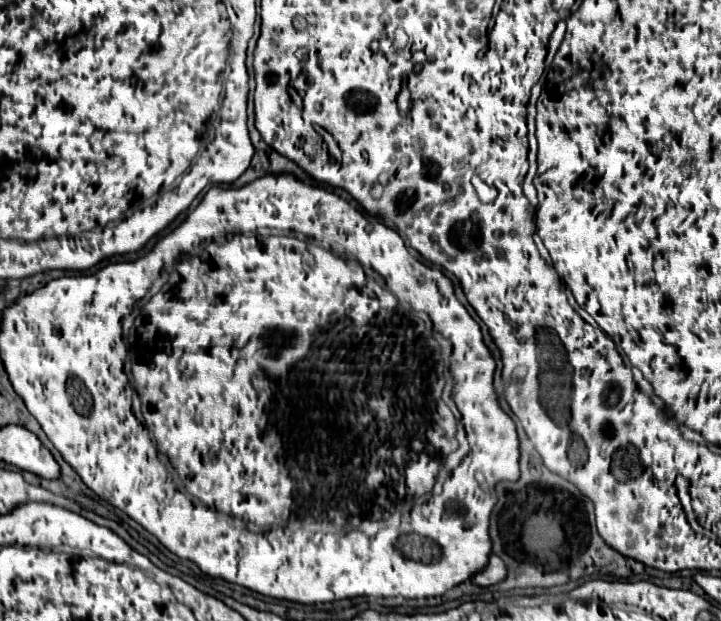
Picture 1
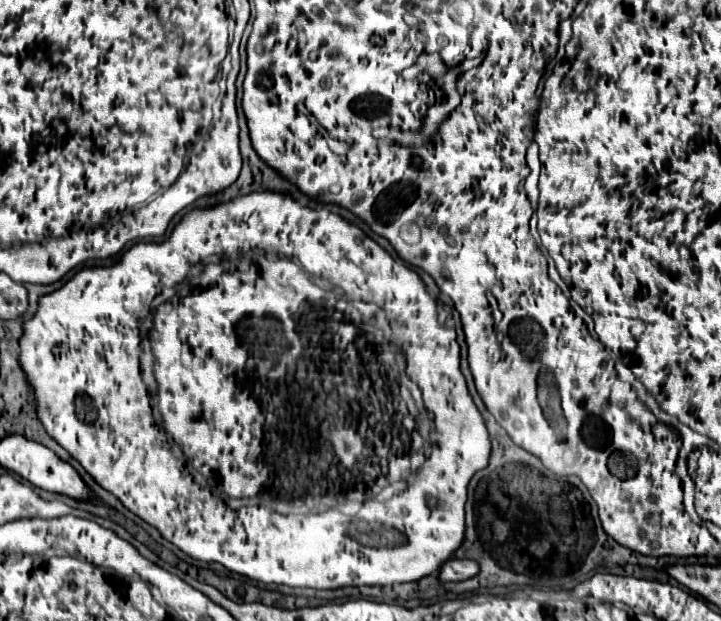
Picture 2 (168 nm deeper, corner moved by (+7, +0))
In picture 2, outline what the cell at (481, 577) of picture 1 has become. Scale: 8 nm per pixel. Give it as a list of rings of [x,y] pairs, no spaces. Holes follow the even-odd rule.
[[[453,558],[451,562],[447,562],[447,566],[443,566],[443,572],[439,574],[439,580],[443,580],[443,582],[461,582],[461,580],[469,580],[477,574],[479,574],[479,562]]]

